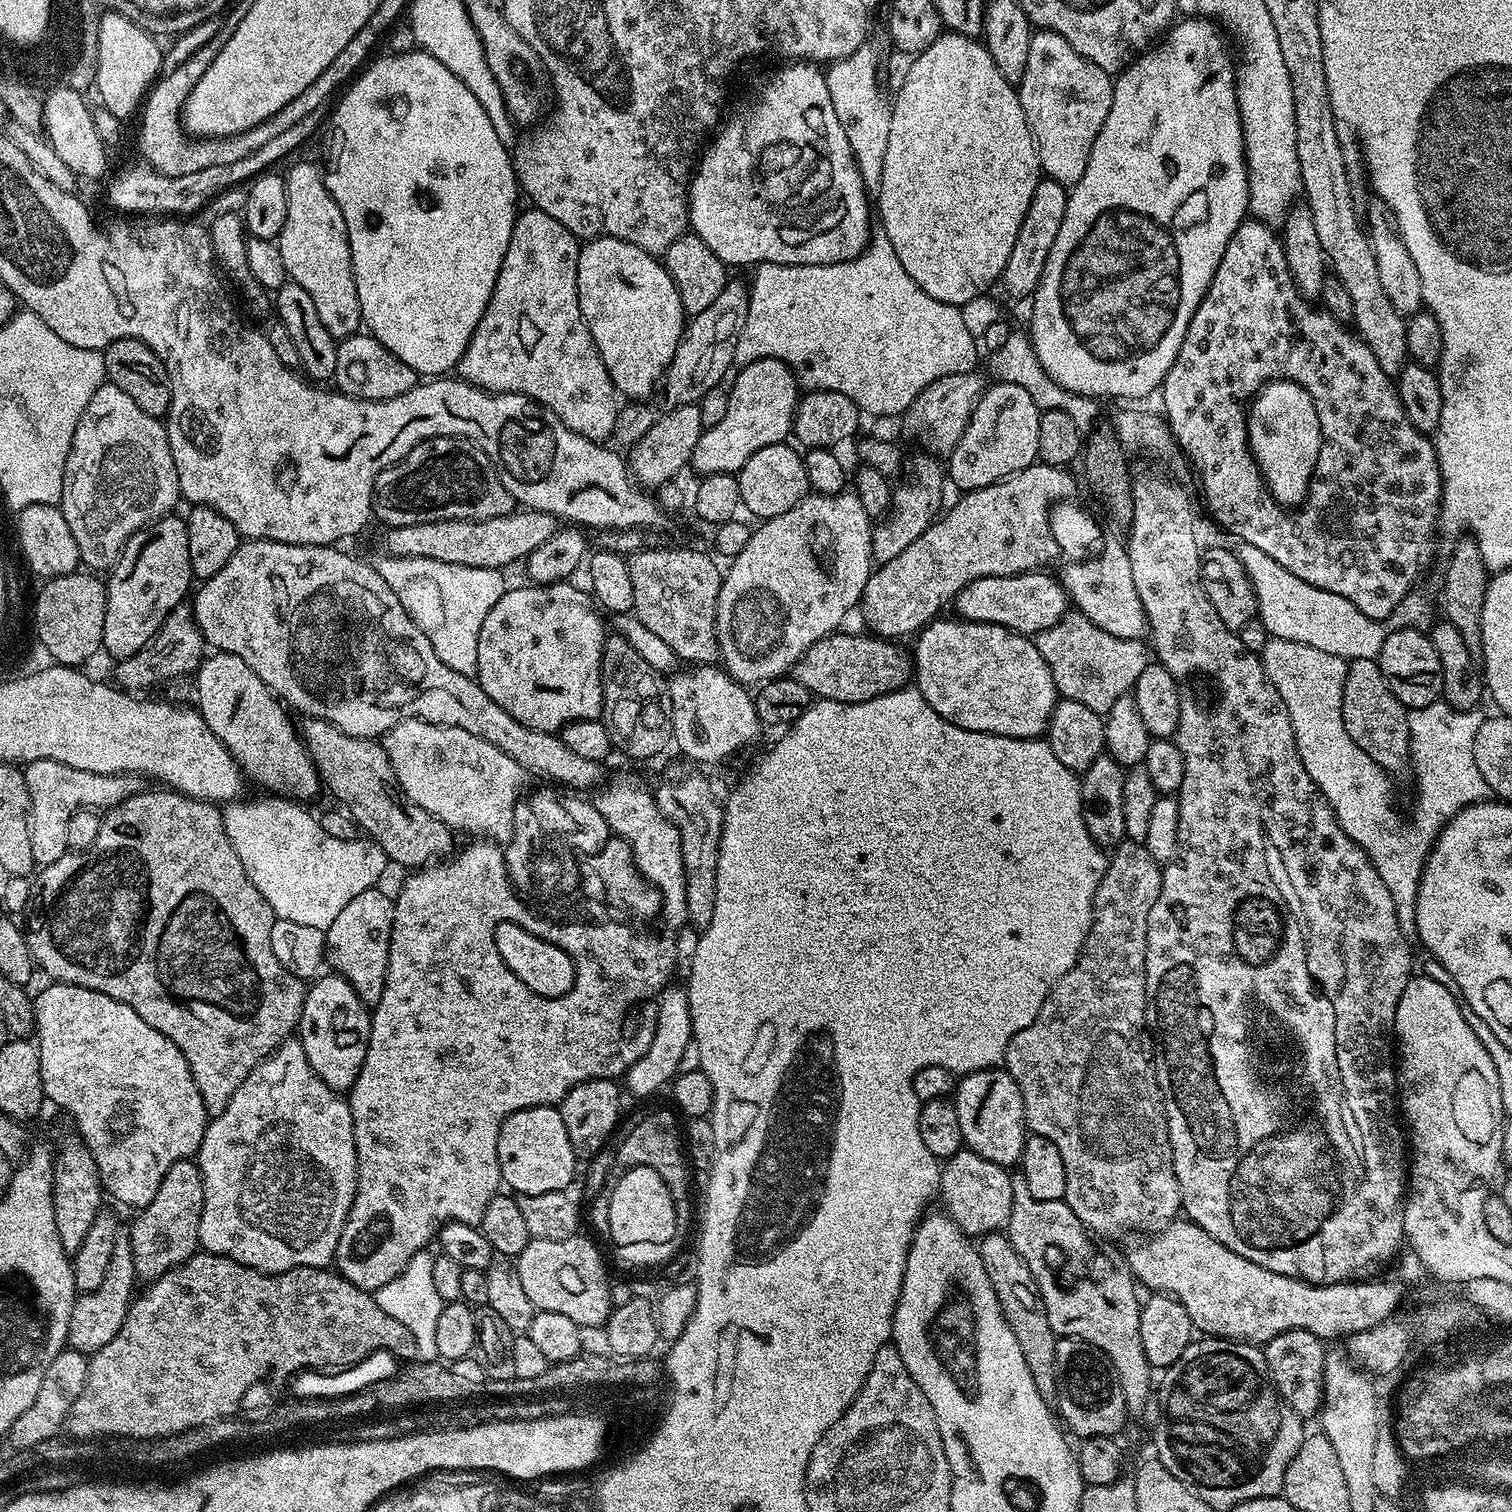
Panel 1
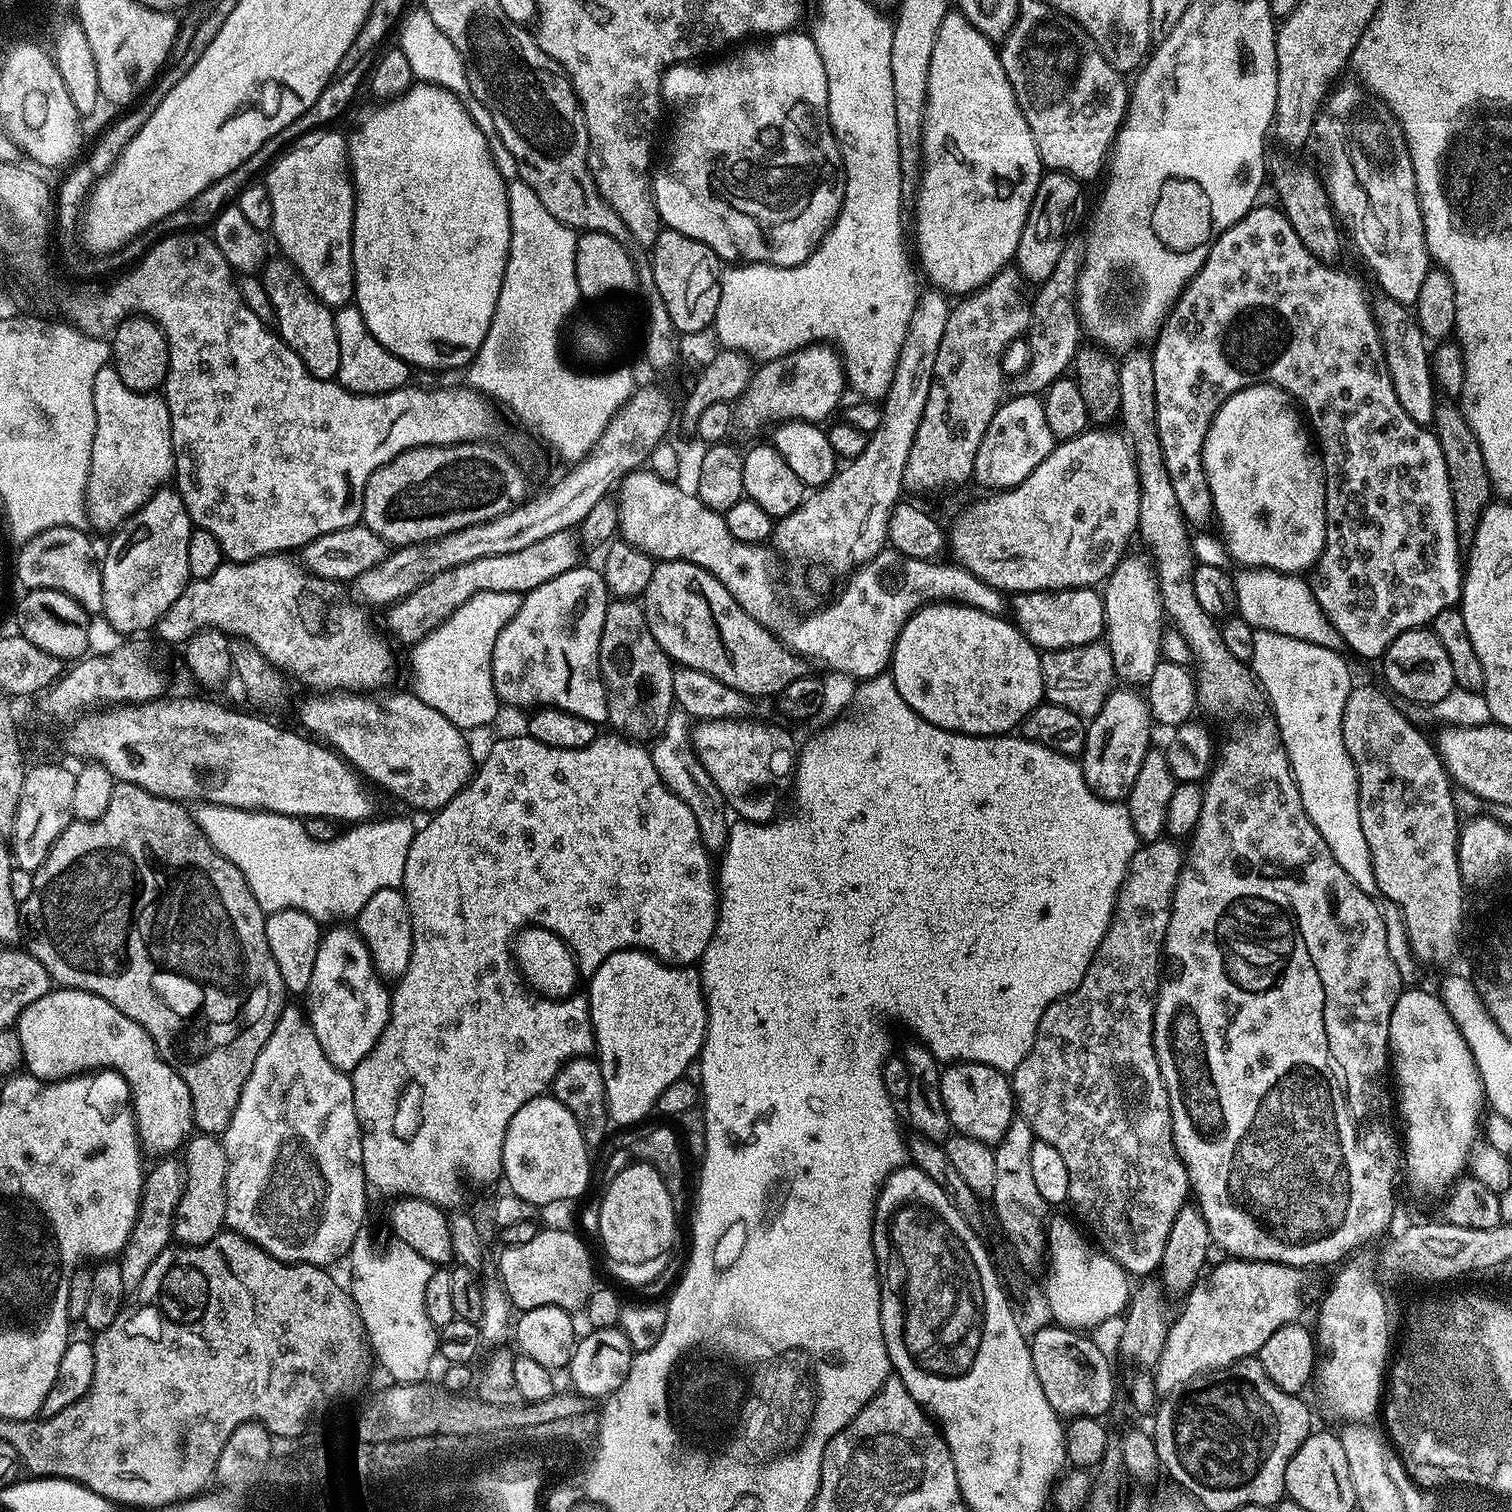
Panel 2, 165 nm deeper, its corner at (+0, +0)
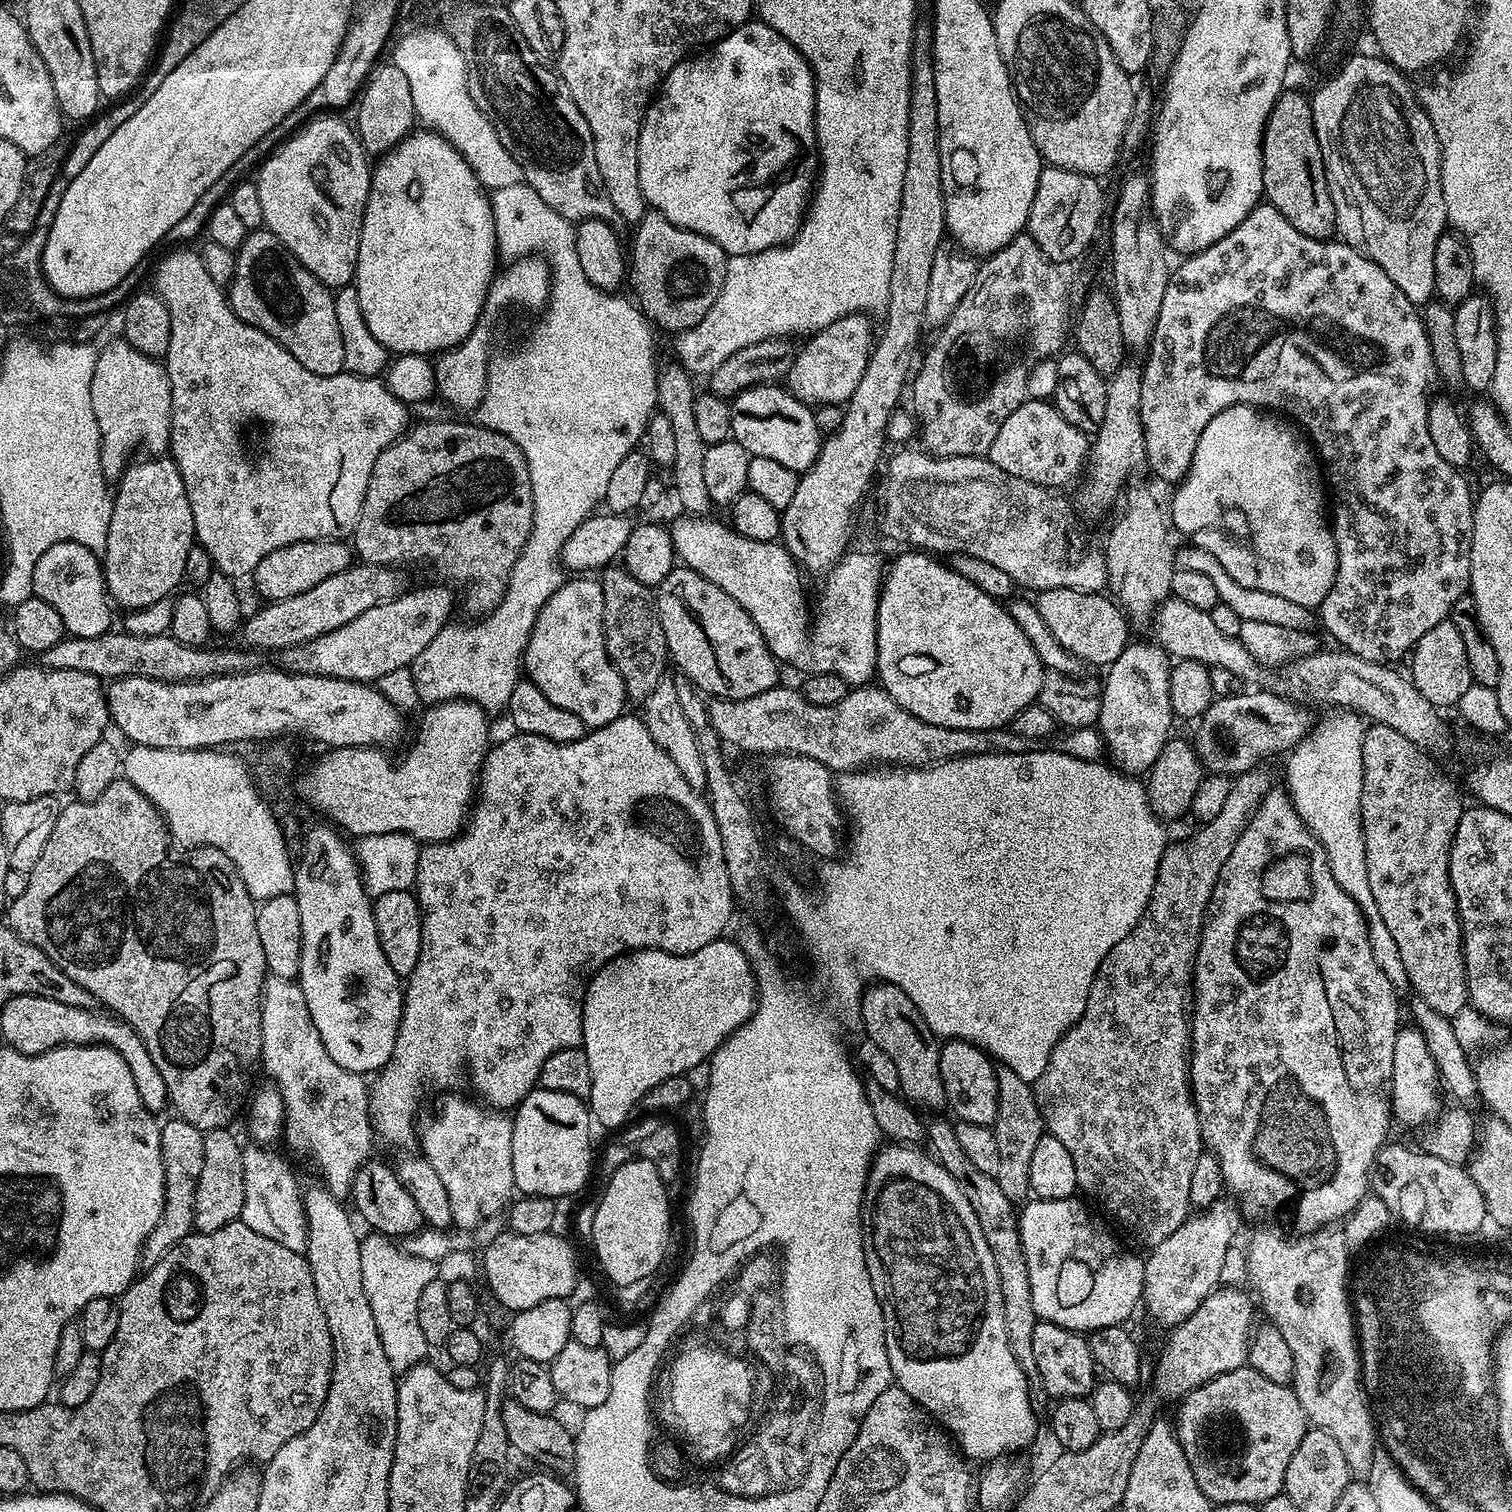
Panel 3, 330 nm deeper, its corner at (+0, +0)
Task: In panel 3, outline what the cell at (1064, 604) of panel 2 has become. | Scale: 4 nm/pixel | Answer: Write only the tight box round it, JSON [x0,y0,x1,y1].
[1034,588,1130,665]

